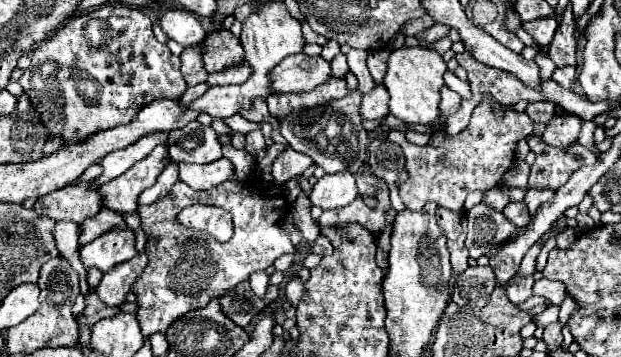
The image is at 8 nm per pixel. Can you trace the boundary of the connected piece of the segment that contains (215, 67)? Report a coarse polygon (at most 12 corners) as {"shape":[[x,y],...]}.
{"shape":[[226,29],[206,35],[202,61],[208,73],[244,59],[240,39]]}

